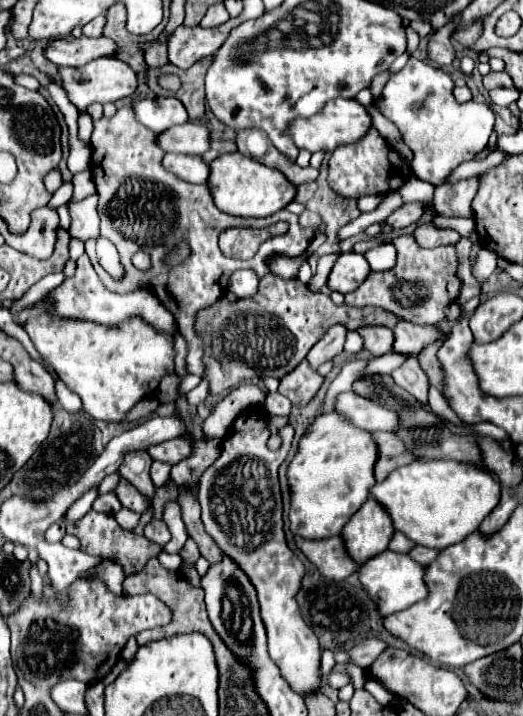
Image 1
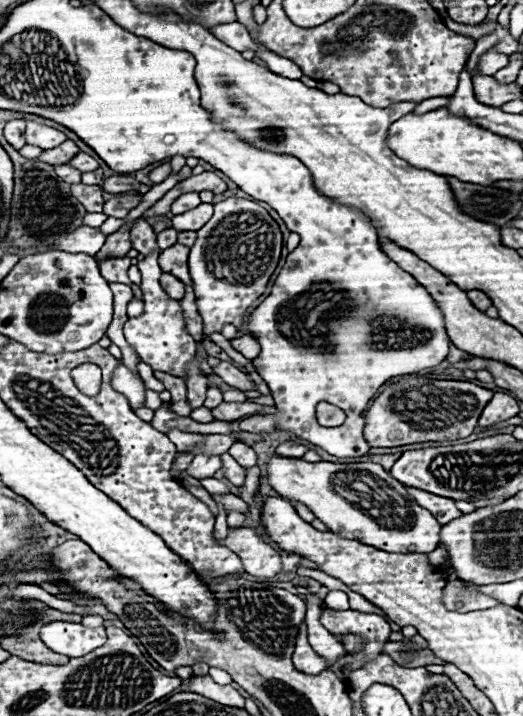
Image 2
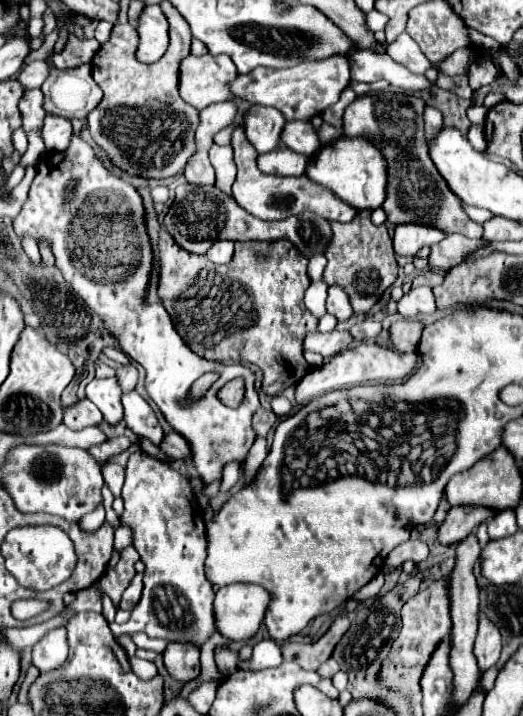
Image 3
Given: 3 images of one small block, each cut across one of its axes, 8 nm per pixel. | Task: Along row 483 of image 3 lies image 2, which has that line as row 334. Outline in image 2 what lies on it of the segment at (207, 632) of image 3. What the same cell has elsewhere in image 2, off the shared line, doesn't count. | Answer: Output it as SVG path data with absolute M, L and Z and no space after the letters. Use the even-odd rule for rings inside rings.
M154 250L142 262L138 262L138 268L142 272L140 290L144 296L144 314L138 318L128 318L128 322L124 324L124 336L132 344L136 354L142 358L142 362L152 366L154 370L170 372L172 376L186 380L186 376L188 376L186 366L196 356L196 342L186 332L186 326L182 320L182 308L180 308L178 300L168 298L166 292L158 284L158 278L162 274L162 270L158 266L158 252L160 250Z

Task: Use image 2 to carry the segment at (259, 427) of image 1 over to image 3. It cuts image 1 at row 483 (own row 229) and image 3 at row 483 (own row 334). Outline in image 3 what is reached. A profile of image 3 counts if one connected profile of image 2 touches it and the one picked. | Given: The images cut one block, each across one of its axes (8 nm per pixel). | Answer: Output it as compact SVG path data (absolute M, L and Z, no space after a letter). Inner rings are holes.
M72 136L70 146L66 150L46 150L44 156L36 164L36 176L30 184L28 200L24 202L20 214L14 218L14 232L18 238L32 236L36 242L48 242L52 248L52 254L56 258L56 266L60 268L62 276L74 288L78 296L84 298L84 302L100 316L106 330L118 340L124 354L128 354L132 360L136 360L146 370L146 392L156 402L164 418L170 422L170 426L180 432L192 446L192 460L196 470L202 474L204 484L210 484L216 478L222 478L222 470L226 462L240 460L244 462L250 446L254 444L254 430L252 430L252 414L260 408L258 392L254 388L254 372L240 364L220 364L210 362L194 354L180 334L174 330L174 324L170 320L170 314L166 308L156 304L146 304L146 294L150 288L150 272L152 272L152 244L146 230L146 212L142 204L140 192L126 180L122 180L112 168L108 168L92 150L90 144L86 144L80 136ZM76 182L76 186L70 190L70 184ZM206 372L220 372L220 380L192 406L184 408L180 402L190 398L190 386ZM242 376L246 382L246 394L238 408L228 408L220 402L218 390L232 378Z

